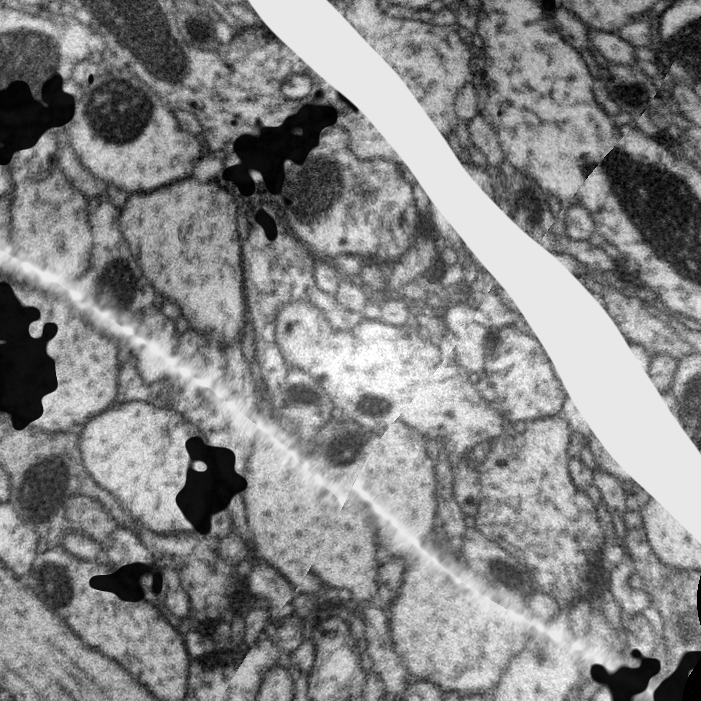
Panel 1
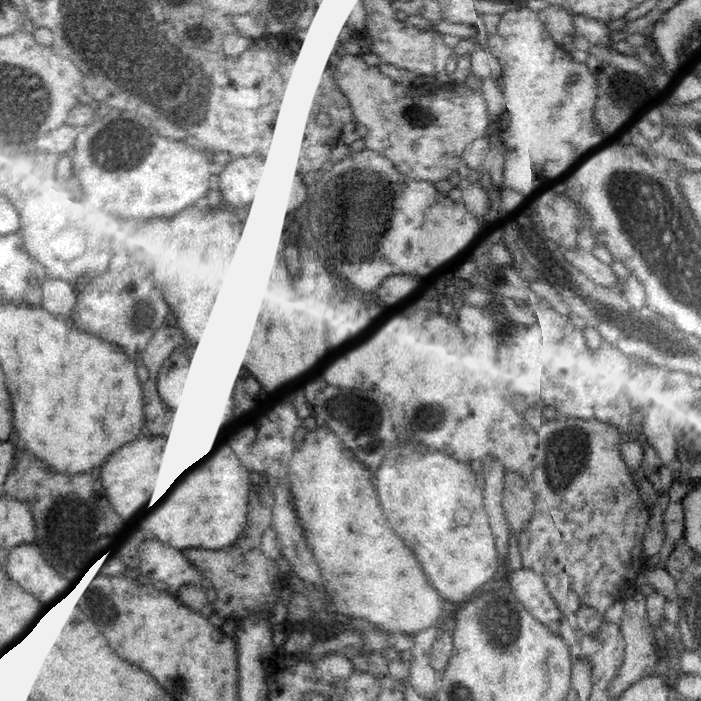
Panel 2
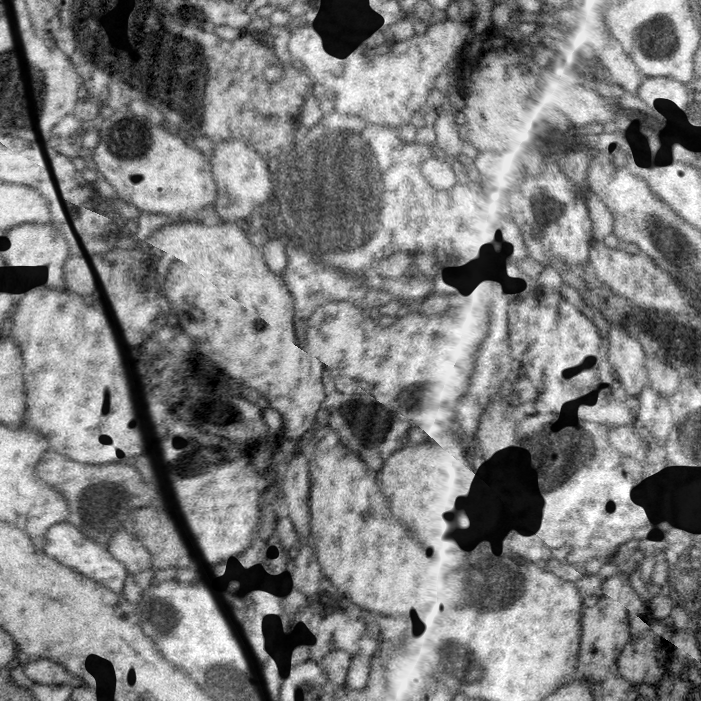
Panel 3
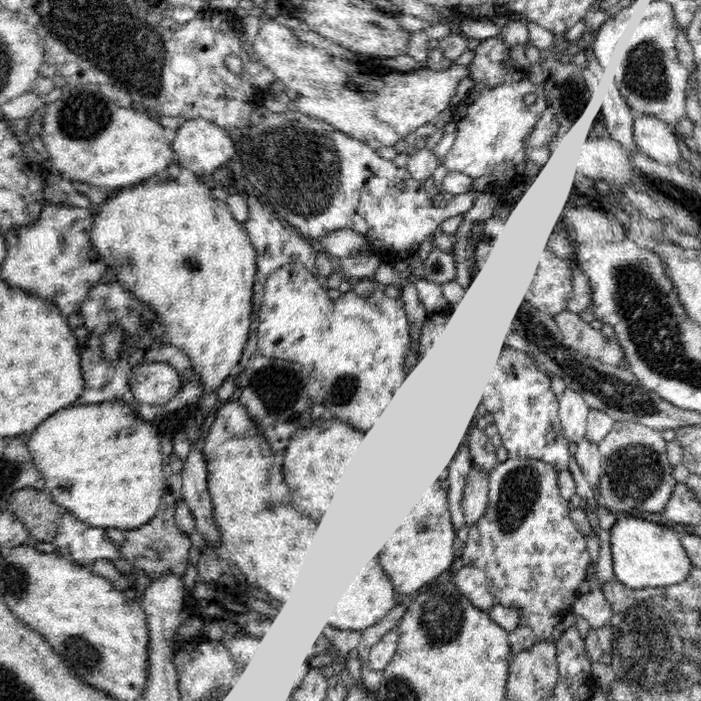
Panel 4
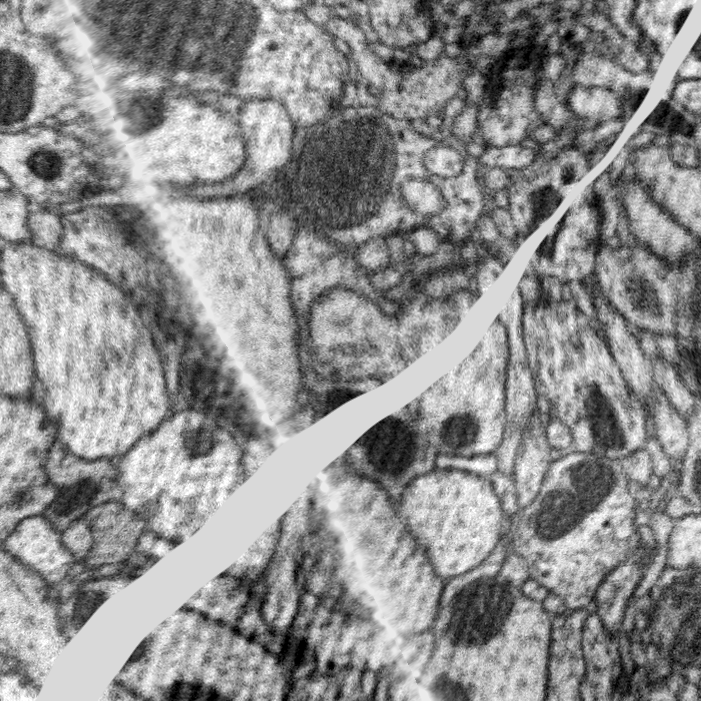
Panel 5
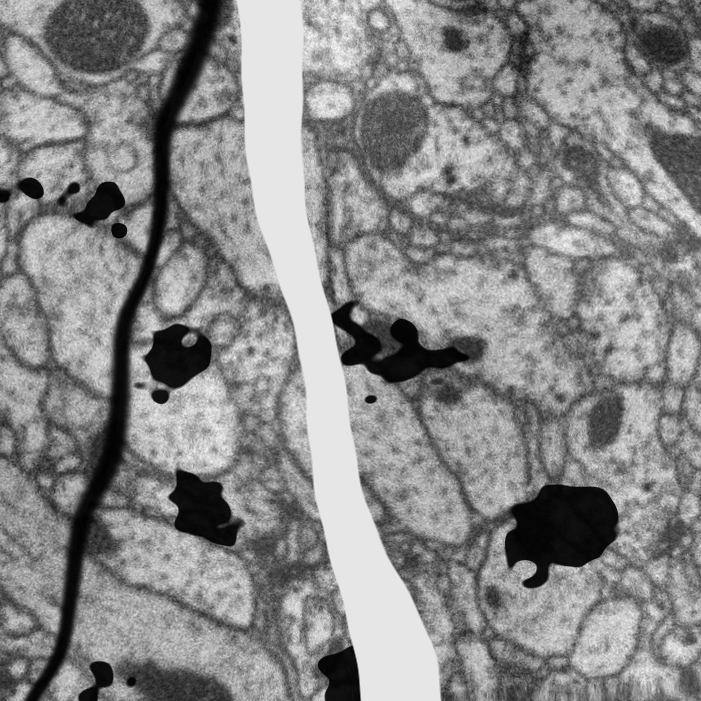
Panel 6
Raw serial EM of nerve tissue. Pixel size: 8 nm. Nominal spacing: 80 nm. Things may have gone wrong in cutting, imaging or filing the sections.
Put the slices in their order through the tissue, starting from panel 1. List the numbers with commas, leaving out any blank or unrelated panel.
1, 6, 2, 4, 3, 5

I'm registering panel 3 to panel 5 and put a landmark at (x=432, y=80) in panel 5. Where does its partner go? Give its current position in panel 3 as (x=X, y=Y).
(x=405, y=66)

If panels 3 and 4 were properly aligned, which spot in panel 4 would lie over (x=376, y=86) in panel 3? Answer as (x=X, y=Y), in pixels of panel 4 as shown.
(x=361, y=106)

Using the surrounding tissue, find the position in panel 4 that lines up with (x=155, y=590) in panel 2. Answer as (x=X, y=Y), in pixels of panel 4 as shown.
(x=66, y=558)

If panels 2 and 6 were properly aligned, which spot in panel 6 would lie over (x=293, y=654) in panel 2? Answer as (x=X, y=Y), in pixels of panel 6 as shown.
(x=300, y=569)

